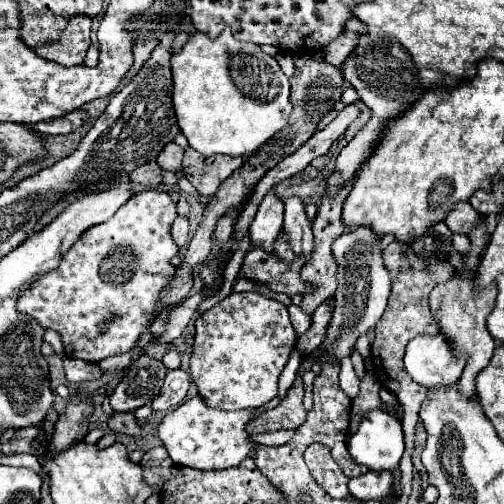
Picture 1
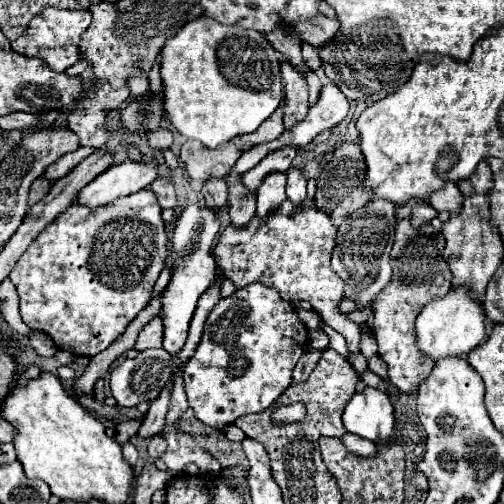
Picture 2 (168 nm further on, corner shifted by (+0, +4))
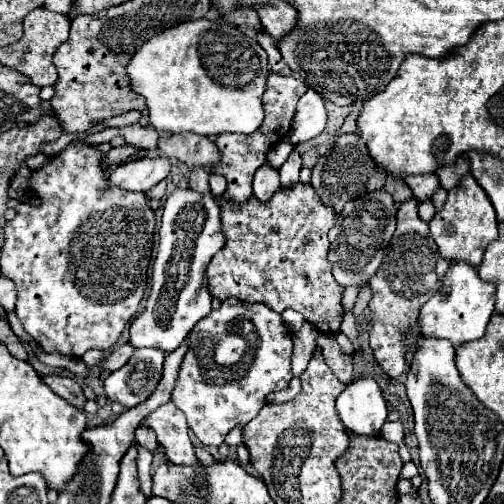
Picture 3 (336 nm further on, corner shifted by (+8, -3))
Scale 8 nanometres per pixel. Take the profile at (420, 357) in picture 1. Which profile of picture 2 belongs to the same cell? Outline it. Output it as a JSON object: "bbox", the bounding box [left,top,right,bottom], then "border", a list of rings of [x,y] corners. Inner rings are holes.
{"bbox":[416,286,486,360],"border":[[[456,286],[446,296],[428,302],[416,320],[416,344],[432,360],[444,356],[466,356],[486,336],[484,306],[472,296],[468,286]]]}

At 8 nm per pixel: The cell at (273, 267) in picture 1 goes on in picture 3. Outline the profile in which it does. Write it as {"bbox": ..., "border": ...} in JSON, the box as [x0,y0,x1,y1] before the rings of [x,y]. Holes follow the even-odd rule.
{"bbox":[208,183,344,335],"border":[[[296,183],[292,191],[278,189],[268,203],[260,203],[256,197],[244,205],[222,203],[222,231],[226,237],[224,247],[212,257],[208,265],[208,289],[212,297],[226,301],[230,297],[254,303],[268,303],[276,313],[284,309],[294,309],[304,315],[320,333],[336,335],[340,333],[340,323],[344,317],[342,311],[342,287],[332,277],[332,265],[328,263],[328,231],[334,225],[334,211],[328,205],[322,205],[318,195],[312,191],[312,185]]]}

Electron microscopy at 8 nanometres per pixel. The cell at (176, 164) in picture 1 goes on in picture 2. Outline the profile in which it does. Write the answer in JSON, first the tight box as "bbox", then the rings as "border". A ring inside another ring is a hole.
{"bbox":[148,128,172,150],"border":[[[166,128],[154,130],[154,132],[148,134],[148,144],[150,144],[154,150],[166,150],[166,148],[170,148],[170,144],[172,144],[172,132],[166,130]]]}

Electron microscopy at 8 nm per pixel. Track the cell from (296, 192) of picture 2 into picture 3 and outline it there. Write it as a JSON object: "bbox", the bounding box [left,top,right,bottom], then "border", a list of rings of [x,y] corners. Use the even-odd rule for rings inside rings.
{"bbox":[280,149,302,189],"border":[[[294,149],[292,153],[290,153],[290,157],[286,159],[286,163],[280,167],[280,183],[282,183],[282,187],[284,189],[288,189],[288,187],[292,187],[292,185],[296,185],[298,183],[298,173],[300,173],[300,169],[302,169],[302,159],[300,159],[300,155],[298,155],[298,151]]]}

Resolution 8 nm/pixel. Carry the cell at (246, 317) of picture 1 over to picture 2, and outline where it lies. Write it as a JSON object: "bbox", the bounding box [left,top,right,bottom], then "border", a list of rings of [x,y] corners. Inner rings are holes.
{"bbox":[182,284,308,430],"border":[[[248,284],[236,290],[230,298],[222,298],[210,312],[200,346],[186,364],[182,378],[188,396],[188,404],[196,418],[214,430],[224,430],[244,414],[266,410],[292,382],[292,370],[308,346],[308,330],[298,320],[296,310],[280,298],[276,288],[262,284]]]}

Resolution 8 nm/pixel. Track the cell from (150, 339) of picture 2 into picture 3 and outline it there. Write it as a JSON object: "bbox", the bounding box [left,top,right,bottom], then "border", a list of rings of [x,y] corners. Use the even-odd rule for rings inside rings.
{"bbox":[102,343,136,371],"border":[[[124,343],[124,345],[116,347],[112,353],[108,353],[108,357],[106,357],[102,367],[108,369],[108,371],[116,371],[116,369],[124,367],[134,353],[136,353],[136,347],[132,347],[130,343]]]}

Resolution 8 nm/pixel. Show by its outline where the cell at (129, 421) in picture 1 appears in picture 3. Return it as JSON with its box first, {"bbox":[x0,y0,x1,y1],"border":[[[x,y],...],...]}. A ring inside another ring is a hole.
{"bbox":[42,377,86,409],"border":[[[42,377],[44,383],[48,383],[54,393],[58,393],[62,399],[66,399],[70,405],[82,409],[84,403],[86,403],[86,397],[82,393],[82,387],[80,383],[76,383],[74,379],[70,377]]]}

